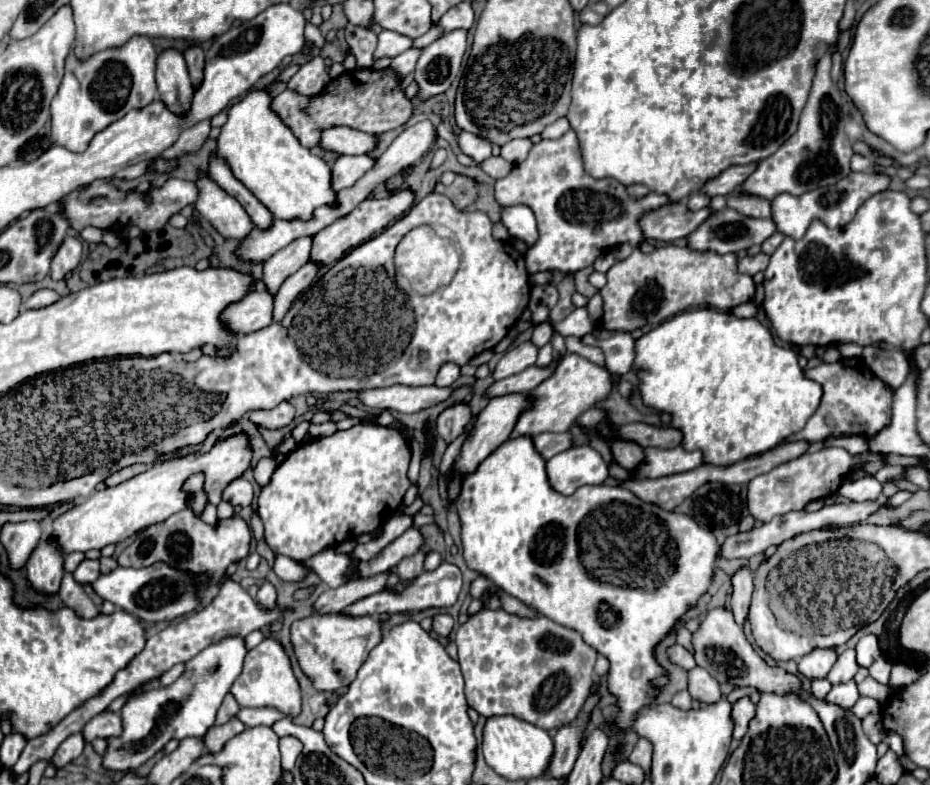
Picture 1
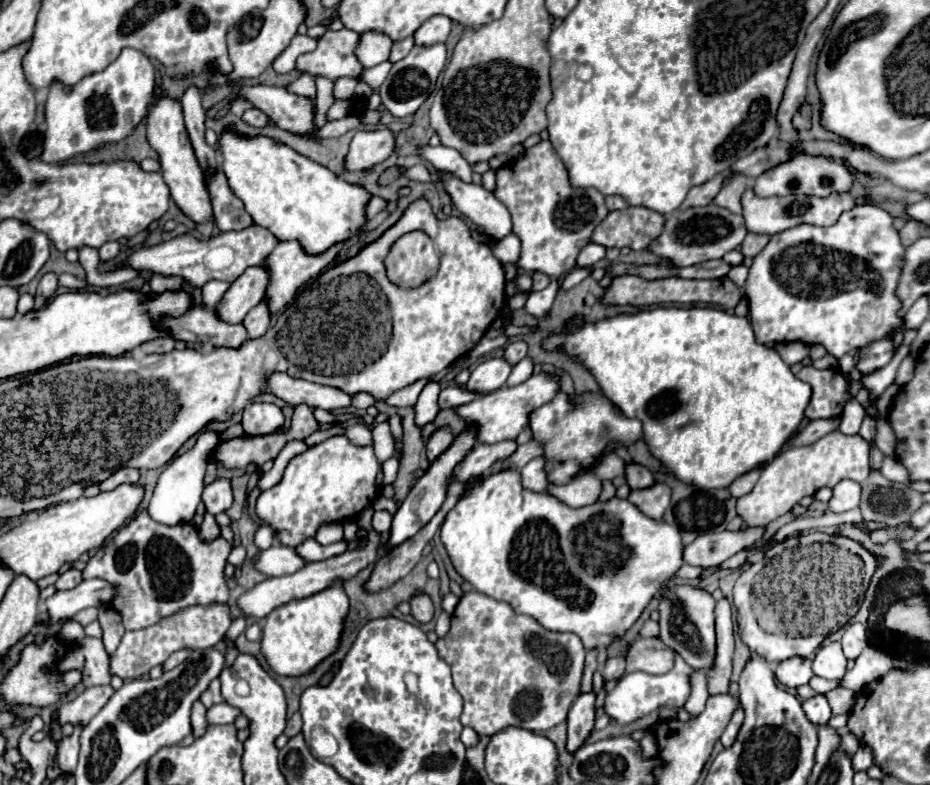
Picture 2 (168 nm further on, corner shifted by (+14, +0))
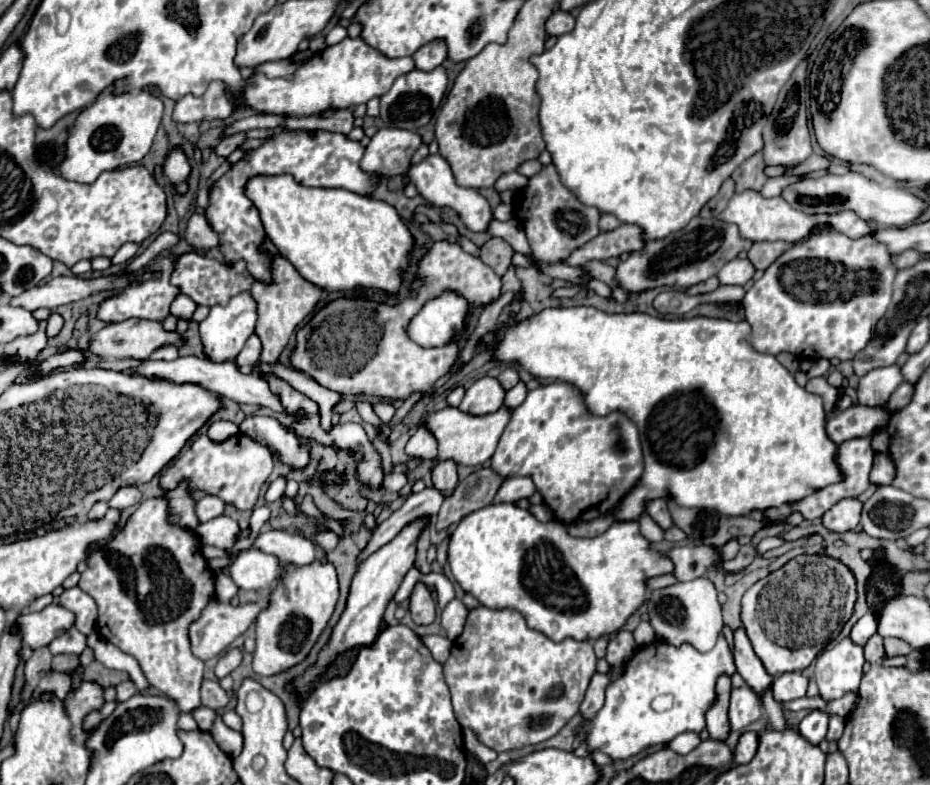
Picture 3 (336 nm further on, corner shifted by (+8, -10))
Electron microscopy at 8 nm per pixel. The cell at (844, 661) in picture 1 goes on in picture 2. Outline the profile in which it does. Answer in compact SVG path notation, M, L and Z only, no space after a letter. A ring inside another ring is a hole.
M840 641L822 645L812 661L812 671L824 679L842 679L846 673L846 655Z

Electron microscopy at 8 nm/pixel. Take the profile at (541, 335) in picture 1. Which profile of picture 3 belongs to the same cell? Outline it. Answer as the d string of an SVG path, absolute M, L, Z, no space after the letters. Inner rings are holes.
M506 367L506 369L502 369L502 373L498 375L498 381L502 383L502 387L504 387L504 389L512 389L512 387L520 381L520 375L518 375L518 371L516 371L516 369Z

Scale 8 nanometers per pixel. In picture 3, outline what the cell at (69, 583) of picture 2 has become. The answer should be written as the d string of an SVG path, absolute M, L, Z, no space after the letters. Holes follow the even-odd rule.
M72 587L72 589L64 589L64 593L60 595L60 605L74 611L76 613L76 623L74 627L84 633L90 635L96 631L96 603L90 595L86 595L80 587Z

